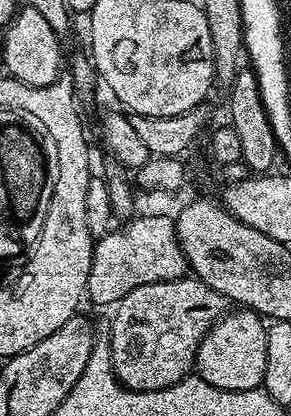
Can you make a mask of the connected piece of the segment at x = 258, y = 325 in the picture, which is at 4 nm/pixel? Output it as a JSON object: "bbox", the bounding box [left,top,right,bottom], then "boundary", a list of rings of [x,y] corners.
{"bbox":[195,308,268,392],"boundary":[[[235,308],[223,315],[211,331],[201,340],[201,348],[195,357],[195,370],[198,377],[204,378],[213,388],[221,388],[229,392],[241,392],[242,390],[258,390],[262,387],[265,376],[265,336],[268,323],[254,310]]]}

